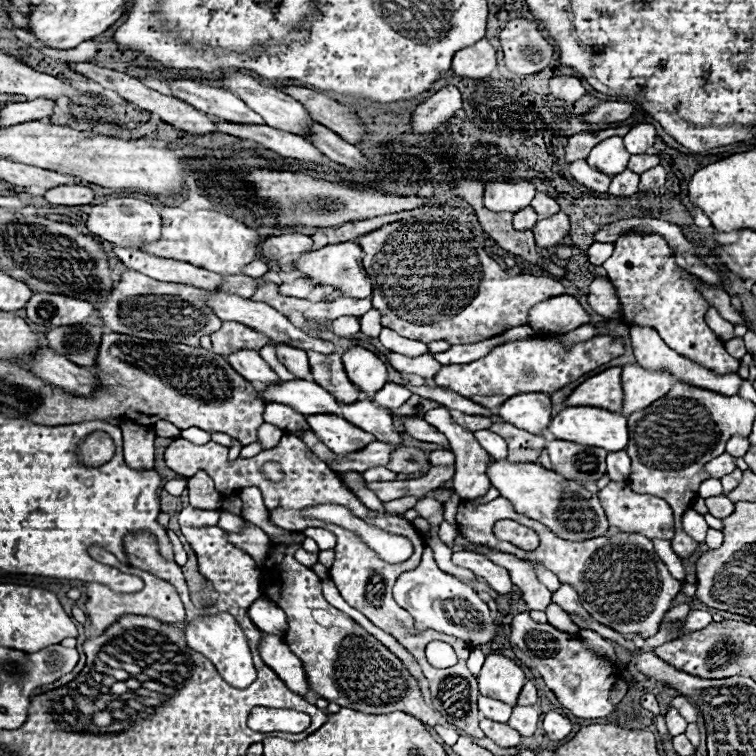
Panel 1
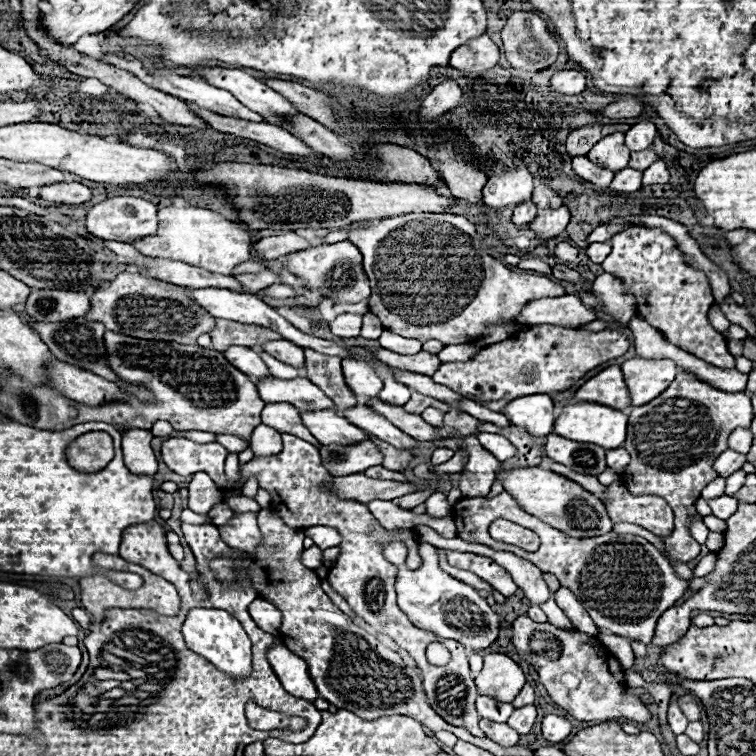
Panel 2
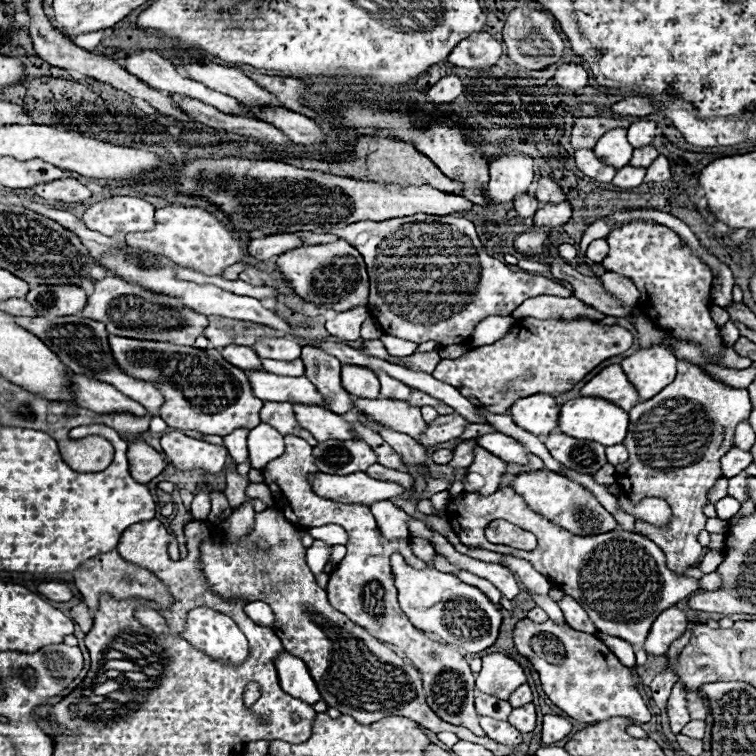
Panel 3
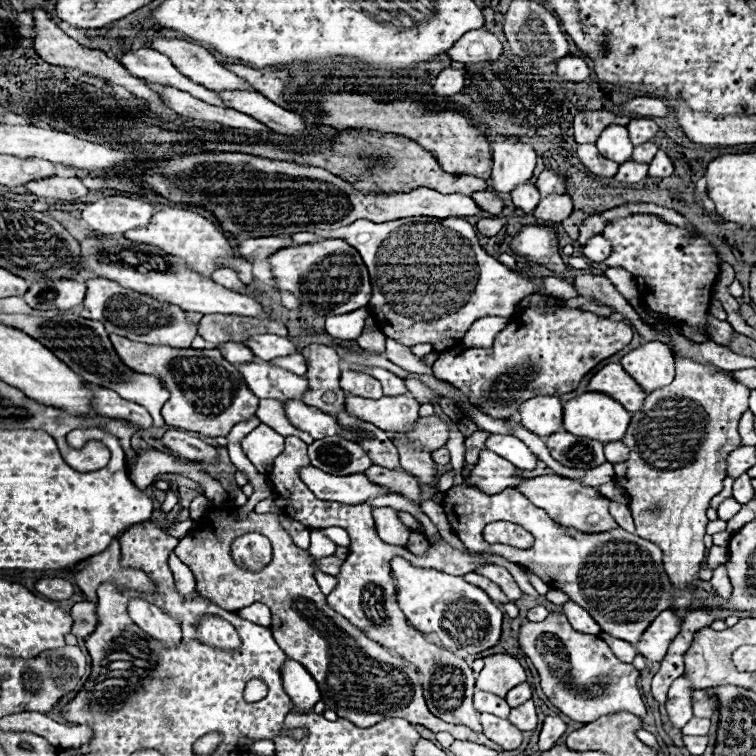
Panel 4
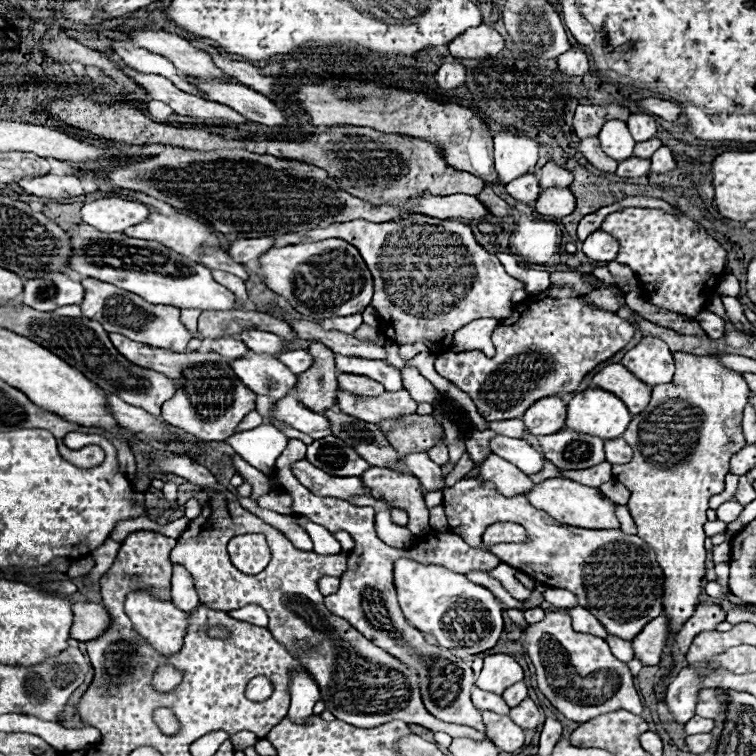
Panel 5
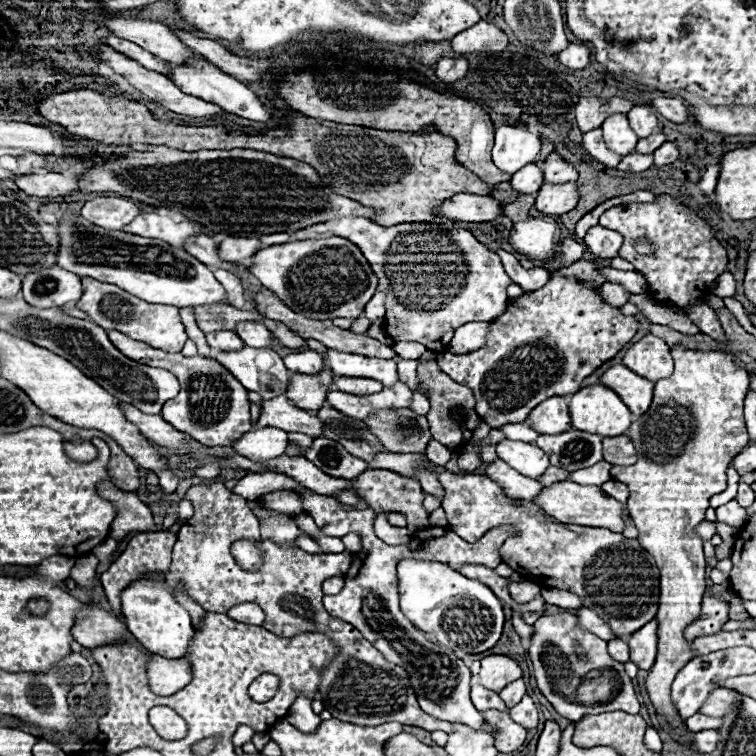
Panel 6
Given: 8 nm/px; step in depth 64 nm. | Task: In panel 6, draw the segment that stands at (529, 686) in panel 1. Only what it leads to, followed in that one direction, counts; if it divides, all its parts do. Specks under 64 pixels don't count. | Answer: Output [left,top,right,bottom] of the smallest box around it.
[500,678,526,708]

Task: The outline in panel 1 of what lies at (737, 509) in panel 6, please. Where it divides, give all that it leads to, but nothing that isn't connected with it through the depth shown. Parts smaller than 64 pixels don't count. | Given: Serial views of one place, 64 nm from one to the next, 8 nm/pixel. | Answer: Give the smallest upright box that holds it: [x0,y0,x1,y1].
[706,494,734,518]

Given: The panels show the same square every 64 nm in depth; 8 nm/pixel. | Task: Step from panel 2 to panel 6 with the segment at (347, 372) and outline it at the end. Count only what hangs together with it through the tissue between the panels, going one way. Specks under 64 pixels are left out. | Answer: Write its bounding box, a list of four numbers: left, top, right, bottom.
[334,378,382,396]

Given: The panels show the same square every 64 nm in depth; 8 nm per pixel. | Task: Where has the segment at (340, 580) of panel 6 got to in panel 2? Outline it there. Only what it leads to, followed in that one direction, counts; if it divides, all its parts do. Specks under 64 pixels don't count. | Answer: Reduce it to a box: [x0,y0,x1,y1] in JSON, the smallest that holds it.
[302,544,322,570]

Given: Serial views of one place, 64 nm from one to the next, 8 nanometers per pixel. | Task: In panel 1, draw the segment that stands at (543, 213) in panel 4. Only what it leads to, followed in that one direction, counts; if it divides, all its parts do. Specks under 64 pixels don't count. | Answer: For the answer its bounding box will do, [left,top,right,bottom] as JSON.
[532,210,570,248]

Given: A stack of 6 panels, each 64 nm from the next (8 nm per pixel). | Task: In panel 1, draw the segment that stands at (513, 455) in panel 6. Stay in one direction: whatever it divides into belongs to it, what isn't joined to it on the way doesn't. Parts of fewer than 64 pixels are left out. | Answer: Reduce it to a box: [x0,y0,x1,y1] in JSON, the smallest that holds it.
[474,430,508,460]

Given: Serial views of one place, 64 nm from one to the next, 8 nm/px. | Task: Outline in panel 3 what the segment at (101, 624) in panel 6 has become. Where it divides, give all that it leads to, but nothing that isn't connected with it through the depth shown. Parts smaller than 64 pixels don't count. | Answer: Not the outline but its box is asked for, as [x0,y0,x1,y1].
[70,602,92,634]

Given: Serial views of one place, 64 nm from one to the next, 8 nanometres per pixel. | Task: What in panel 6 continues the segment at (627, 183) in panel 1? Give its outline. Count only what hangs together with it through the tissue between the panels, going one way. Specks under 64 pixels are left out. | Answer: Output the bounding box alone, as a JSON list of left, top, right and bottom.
[618,152,652,172]

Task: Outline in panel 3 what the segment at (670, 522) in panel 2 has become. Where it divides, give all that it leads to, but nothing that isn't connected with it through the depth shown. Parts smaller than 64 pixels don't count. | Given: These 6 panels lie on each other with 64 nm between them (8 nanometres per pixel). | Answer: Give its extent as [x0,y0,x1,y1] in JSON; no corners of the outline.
[618,496,670,526]

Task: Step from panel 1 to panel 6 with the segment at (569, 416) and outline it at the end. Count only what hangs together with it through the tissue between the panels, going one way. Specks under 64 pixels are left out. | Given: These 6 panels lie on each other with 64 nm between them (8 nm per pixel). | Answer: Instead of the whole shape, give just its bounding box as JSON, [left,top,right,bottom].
[570,384,634,436]

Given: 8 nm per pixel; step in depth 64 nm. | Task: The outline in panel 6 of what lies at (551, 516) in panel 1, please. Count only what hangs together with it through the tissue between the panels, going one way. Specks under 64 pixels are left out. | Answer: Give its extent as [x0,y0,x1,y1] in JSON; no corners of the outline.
[534,480,628,532]

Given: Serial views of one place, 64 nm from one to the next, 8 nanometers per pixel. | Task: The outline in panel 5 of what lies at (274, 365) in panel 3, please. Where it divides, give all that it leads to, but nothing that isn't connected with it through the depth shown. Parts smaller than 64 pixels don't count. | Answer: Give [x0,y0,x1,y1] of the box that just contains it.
[280,350,314,374]

